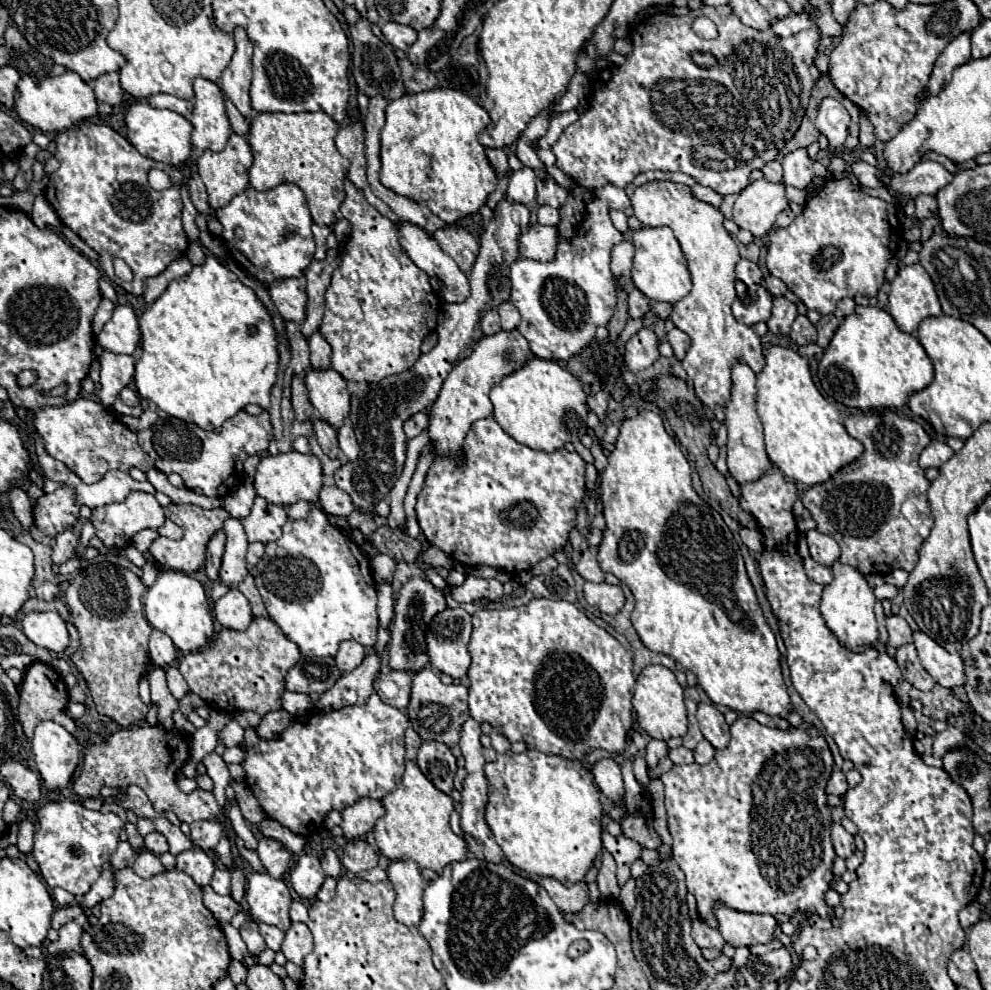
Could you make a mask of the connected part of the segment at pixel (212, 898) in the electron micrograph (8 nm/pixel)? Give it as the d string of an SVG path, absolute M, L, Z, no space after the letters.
M211 887L203 889L203 901L205 901L205 907L217 917L221 925L227 925L231 917L241 909L241 905L233 901L229 895L217 895Z

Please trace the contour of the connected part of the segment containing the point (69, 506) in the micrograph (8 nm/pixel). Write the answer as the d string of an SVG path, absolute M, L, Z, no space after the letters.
M61 485L55 493L43 495L33 509L37 527L55 537L57 533L71 529L79 517L79 505L75 503L75 491L71 485Z

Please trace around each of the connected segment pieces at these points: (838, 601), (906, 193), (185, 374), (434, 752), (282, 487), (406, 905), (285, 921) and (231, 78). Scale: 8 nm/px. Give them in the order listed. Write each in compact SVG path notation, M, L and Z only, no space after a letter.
M841 561L833 563L831 569L833 569L833 583L827 585L823 591L821 615L827 623L827 627L833 631L833 635L845 649L849 649L853 653L863 653L865 649L875 647L875 643L879 639L877 621L875 621L875 613L873 613L873 605L875 605L873 589L867 585L865 577L857 569L843 565Z
M919 161L909 173L895 175L891 179L891 191L895 191L903 199L913 199L919 193L935 195L941 187L953 181L953 173L949 173L941 163L935 161Z
M207 255L201 265L193 265L193 269L191 269L189 275L171 281L169 287L167 287L167 291L165 291L159 299L155 299L155 301L143 311L143 315L139 317L139 327L141 327L141 335L143 335L143 341L141 341L141 345L143 345L143 355L141 355L141 359L137 361L137 365L135 365L135 387L137 387L137 391L139 391L141 397L145 397L145 399L157 403L159 409L163 409L165 413L169 413L171 417L197 423L197 425L199 425L201 429L205 429L205 431L219 431L221 425L223 425L227 419L231 419L237 411L241 411L241 409L243 409L245 405L249 405L249 403L257 403L257 405L261 405L263 409L269 407L271 387L273 387L275 381L277 381L277 365L279 365L279 351L277 351L279 341L277 341L277 331L275 331L275 327L273 327L273 321L271 321L269 311L267 311L265 305L257 299L255 291L253 291L251 287L243 285L243 283L239 281L239 277L237 277L233 271L229 271L215 255Z
M423 741L419 747L417 765L437 789L441 789L447 795L451 793L457 765L455 765L455 755L445 743Z
M297 451L289 453L279 453L275 457L265 457L261 459L255 475L255 491L259 497L267 499L273 505L293 505L297 501L307 501L307 503L317 503L319 501L319 491L323 487L323 471L321 463L315 455L303 455Z
M391 861L389 879L397 891L395 919L407 927L415 927L423 915L423 877L415 861Z
M251 873L247 877L245 897L249 903L249 913L257 923L275 925L281 927L281 931L287 931L291 927L291 891L283 881L273 879L271 875Z
M237 27L235 35L235 55L227 69L221 75L221 89L223 93L237 105L237 109L251 119L253 109L249 103L249 85L251 85L251 57L253 57L253 45L249 43L249 37L245 35L243 27Z

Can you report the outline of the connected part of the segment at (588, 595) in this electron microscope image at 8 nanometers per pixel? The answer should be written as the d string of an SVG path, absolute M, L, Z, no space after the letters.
M585 583L583 587L585 599L589 605L599 609L601 613L615 615L625 603L623 589L619 585L609 585L609 583Z

